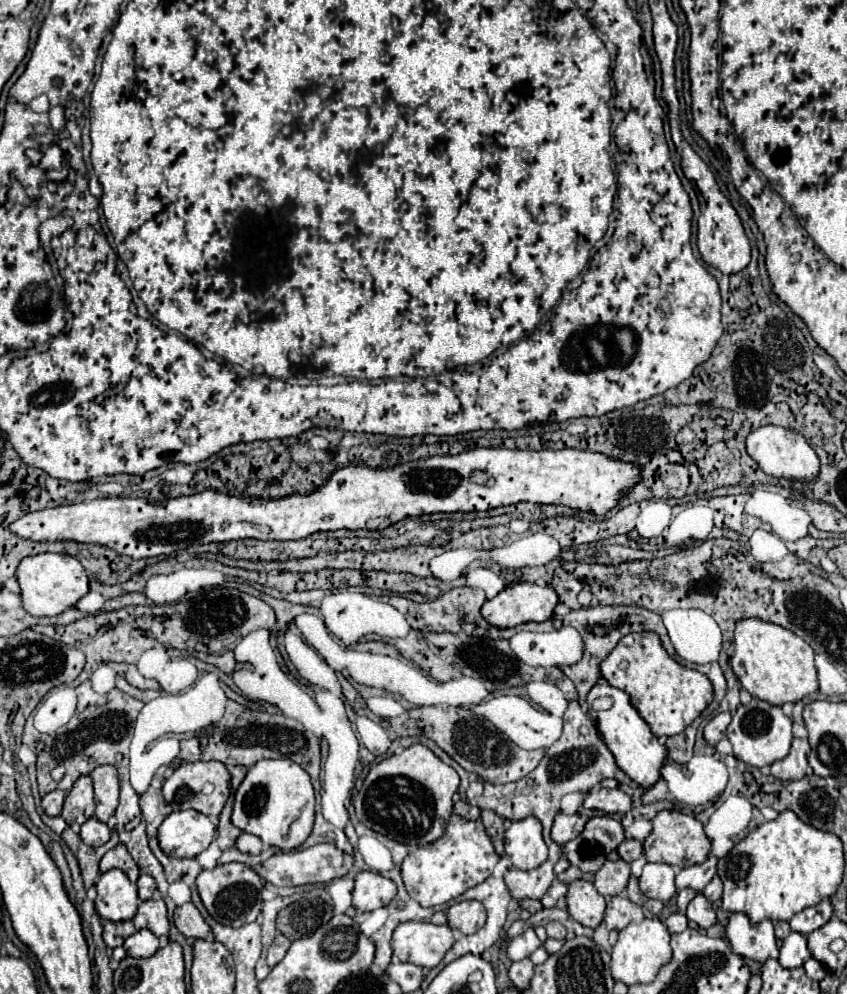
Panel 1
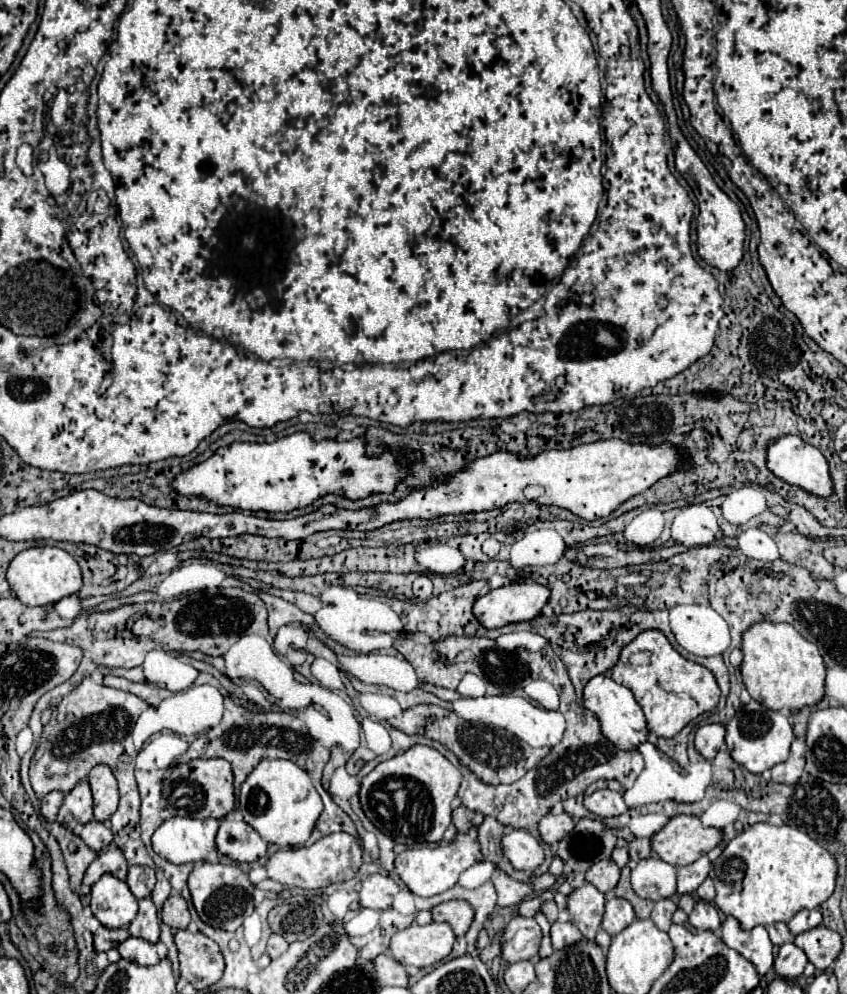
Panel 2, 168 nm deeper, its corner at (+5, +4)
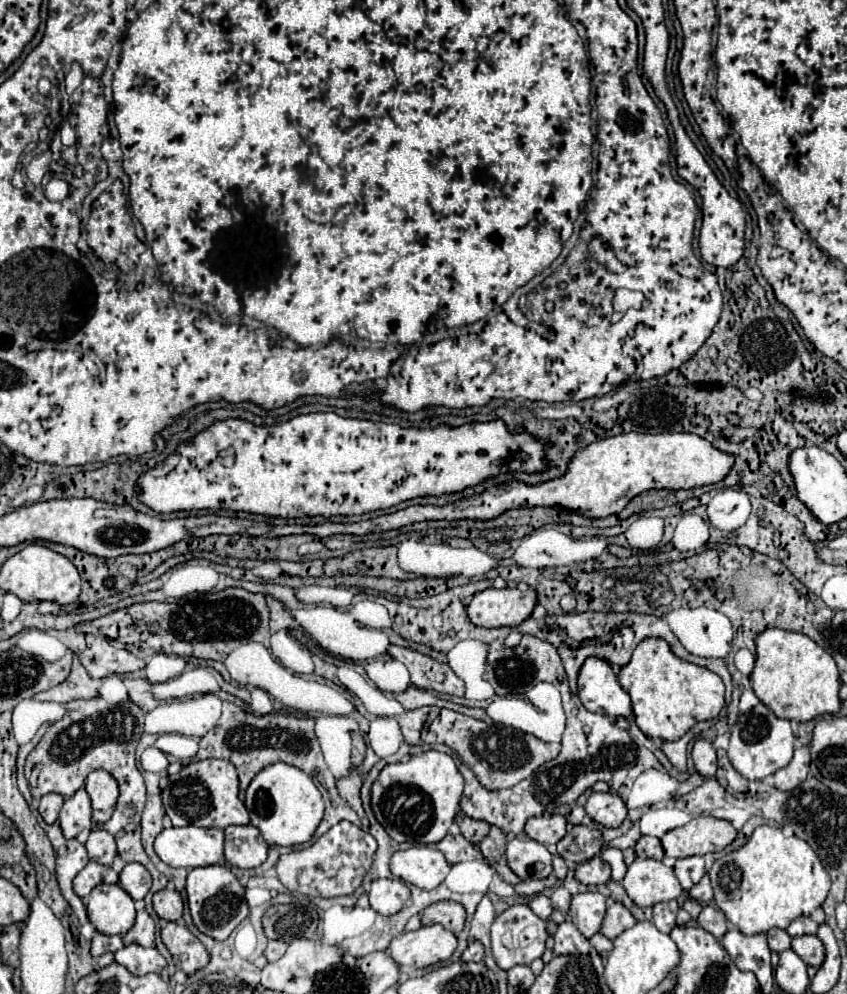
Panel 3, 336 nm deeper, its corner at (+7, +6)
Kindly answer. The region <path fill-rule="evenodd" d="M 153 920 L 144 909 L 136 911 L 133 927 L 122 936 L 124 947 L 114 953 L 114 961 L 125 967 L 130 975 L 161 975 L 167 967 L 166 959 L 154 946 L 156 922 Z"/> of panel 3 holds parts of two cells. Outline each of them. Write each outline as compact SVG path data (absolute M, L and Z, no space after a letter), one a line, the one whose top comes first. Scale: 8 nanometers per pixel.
M144 909L136 911L133 927L122 936L124 946L138 944L141 947L154 947L155 924L154 919Z
M138 944L124 946L114 953L114 961L125 967L130 975L143 977L152 973L160 974L167 967L166 959L154 947L141 947Z

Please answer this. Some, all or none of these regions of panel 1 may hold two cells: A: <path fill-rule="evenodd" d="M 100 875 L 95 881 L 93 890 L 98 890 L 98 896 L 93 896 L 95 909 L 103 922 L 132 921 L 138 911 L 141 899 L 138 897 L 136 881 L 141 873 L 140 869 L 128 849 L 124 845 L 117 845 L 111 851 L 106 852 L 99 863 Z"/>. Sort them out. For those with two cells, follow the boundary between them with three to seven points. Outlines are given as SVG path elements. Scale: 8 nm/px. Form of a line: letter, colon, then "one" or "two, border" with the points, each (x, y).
A: two, border (100, 873), (118, 868), (135, 883)

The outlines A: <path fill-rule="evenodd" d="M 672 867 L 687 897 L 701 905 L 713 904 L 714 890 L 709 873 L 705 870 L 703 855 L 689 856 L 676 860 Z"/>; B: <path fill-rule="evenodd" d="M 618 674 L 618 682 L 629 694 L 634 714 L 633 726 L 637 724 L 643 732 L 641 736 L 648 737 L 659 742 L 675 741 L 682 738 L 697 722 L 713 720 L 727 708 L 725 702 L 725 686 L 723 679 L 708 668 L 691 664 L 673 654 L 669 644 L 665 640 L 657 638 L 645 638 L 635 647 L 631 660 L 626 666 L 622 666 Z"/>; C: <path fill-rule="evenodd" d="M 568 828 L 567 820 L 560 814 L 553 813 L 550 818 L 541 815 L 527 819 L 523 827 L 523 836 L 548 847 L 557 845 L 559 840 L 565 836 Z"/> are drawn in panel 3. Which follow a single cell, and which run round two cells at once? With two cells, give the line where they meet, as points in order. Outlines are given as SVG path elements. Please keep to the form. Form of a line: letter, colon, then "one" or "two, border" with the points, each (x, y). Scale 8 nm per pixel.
A: two, border (706, 872), (696, 882), (686, 893)
B: one
C: one

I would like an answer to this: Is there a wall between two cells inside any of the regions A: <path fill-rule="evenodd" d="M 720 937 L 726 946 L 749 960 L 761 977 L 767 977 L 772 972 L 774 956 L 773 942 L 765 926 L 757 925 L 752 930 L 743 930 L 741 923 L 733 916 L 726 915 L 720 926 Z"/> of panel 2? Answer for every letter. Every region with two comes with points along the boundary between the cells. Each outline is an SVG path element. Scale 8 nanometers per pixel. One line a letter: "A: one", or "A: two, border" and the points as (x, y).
A: one

